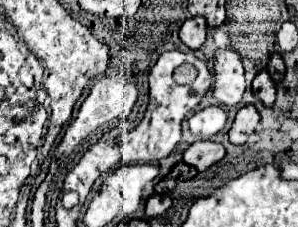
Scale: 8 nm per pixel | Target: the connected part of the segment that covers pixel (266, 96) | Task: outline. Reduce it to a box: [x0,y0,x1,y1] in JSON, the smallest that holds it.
[253,70,275,108]

